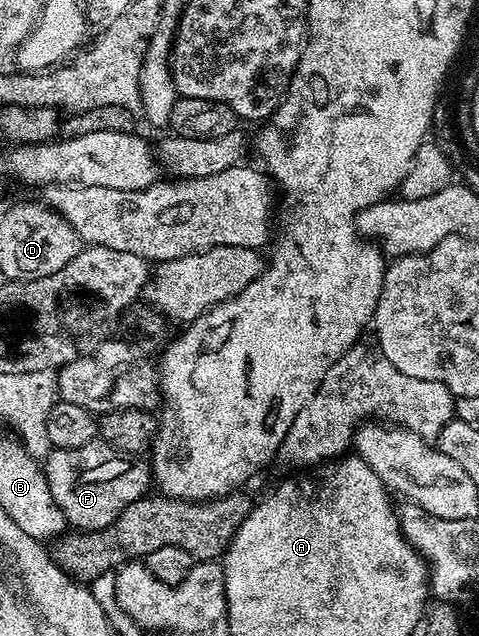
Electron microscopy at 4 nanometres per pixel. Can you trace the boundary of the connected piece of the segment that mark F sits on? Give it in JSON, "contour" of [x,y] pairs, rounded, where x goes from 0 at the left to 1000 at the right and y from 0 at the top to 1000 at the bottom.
{"contour":[[[198,693],[159,706],[113,706],[92,722],[92,742],[109,786],[148,830],[205,835],[286,785],[305,783],[317,766],[317,742],[303,726],[273,726],[223,697]]]}

